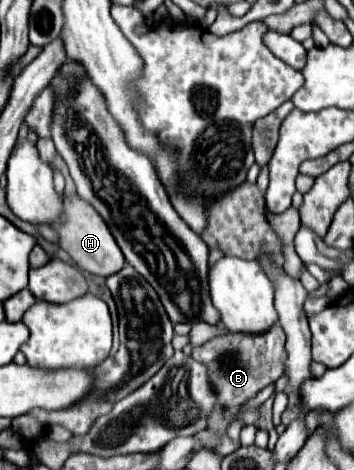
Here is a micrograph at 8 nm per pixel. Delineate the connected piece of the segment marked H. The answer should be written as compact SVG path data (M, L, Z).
M73 196L69 202L65 202L65 216L67 216L67 220L63 224L61 222L53 224L53 228L59 234L59 246L75 260L75 264L81 270L87 270L91 274L107 278L107 276L117 274L125 266L123 252L119 250L107 224L103 222L103 218L99 218L97 210L93 210L79 196Z

